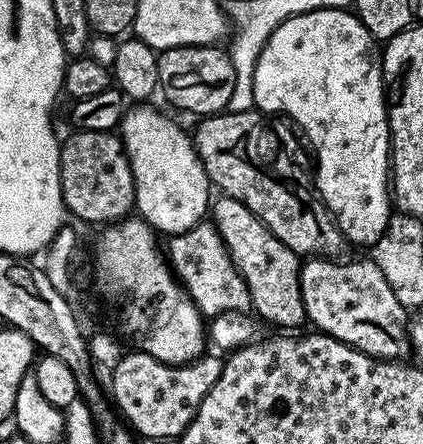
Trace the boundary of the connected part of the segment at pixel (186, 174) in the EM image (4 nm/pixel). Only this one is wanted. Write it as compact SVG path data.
M138 105L134 110L123 114L120 124L122 143L132 167L134 183L134 201L137 214L159 234L165 236L179 235L187 232L201 222L209 212L212 201L212 184L207 171L199 161L198 152L193 145L193 138L174 120L160 113L150 105Z

